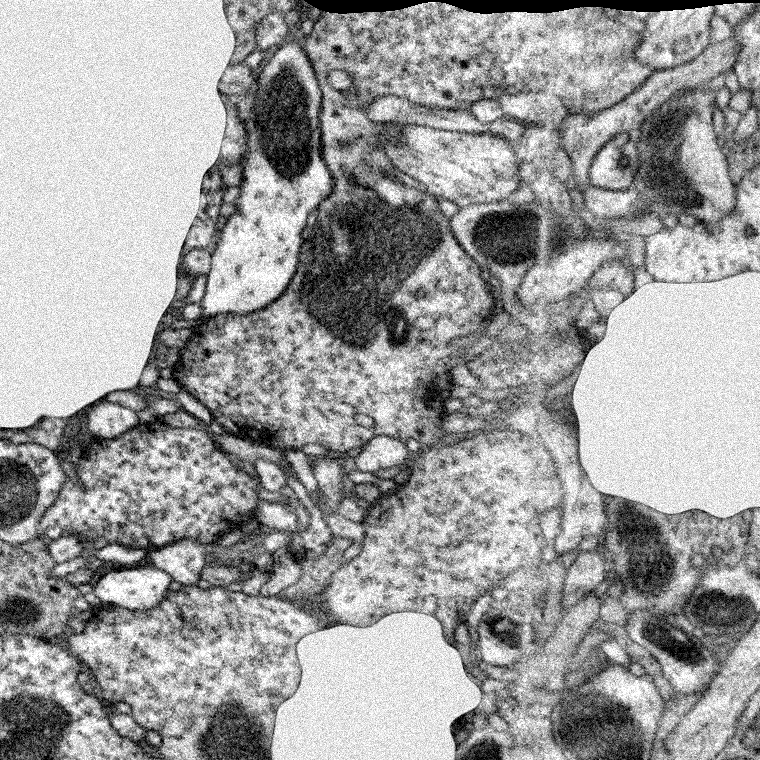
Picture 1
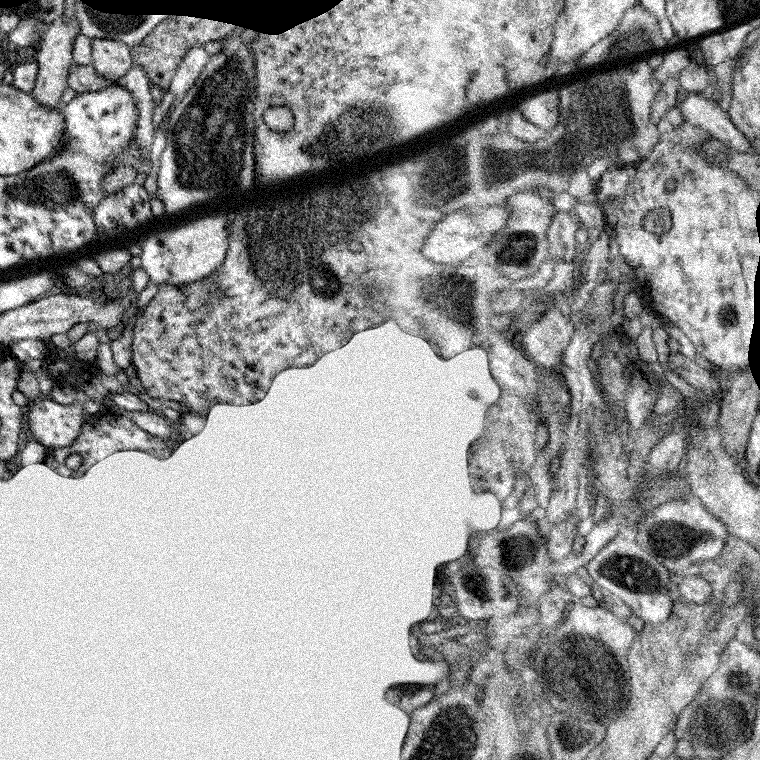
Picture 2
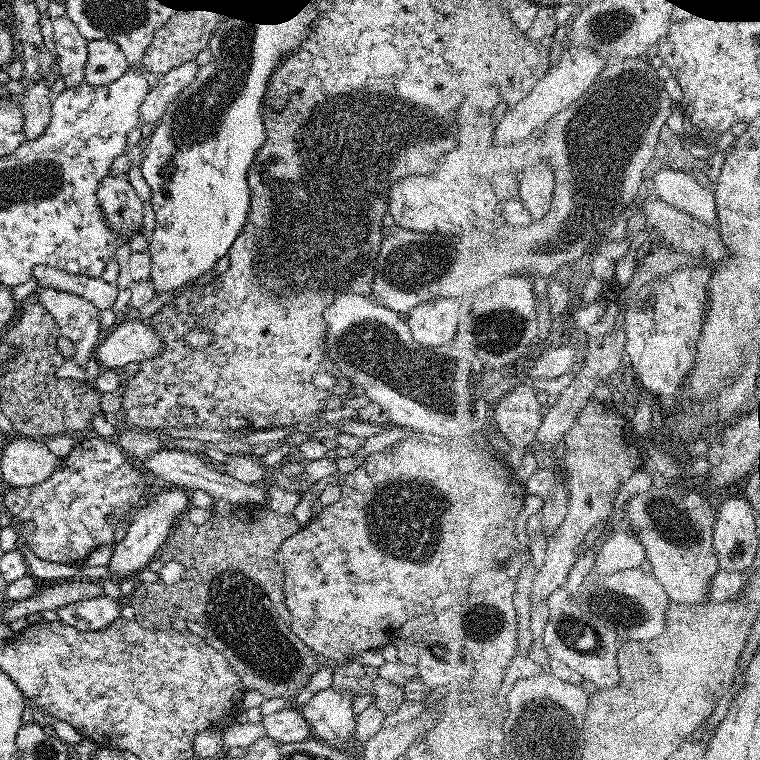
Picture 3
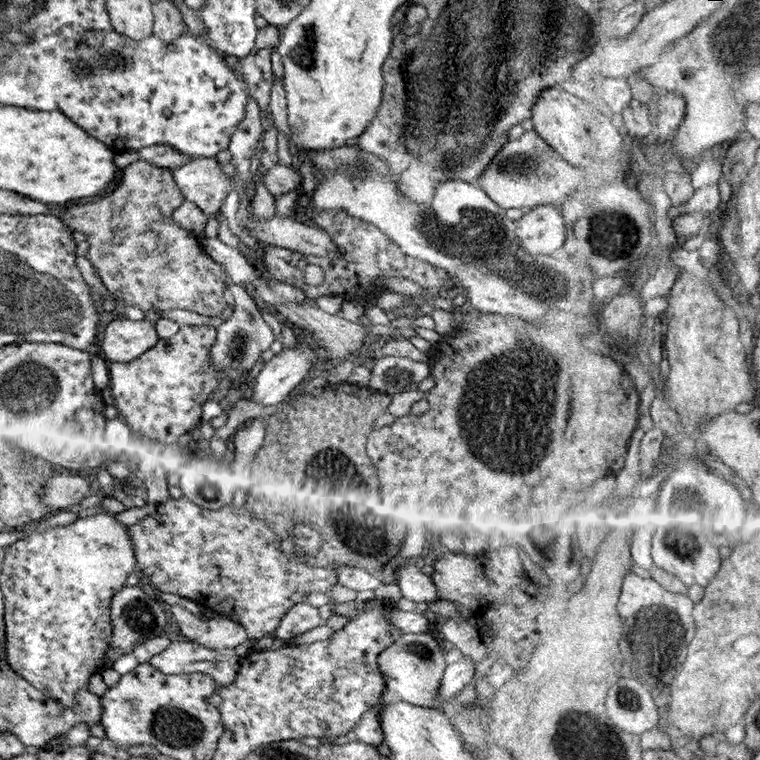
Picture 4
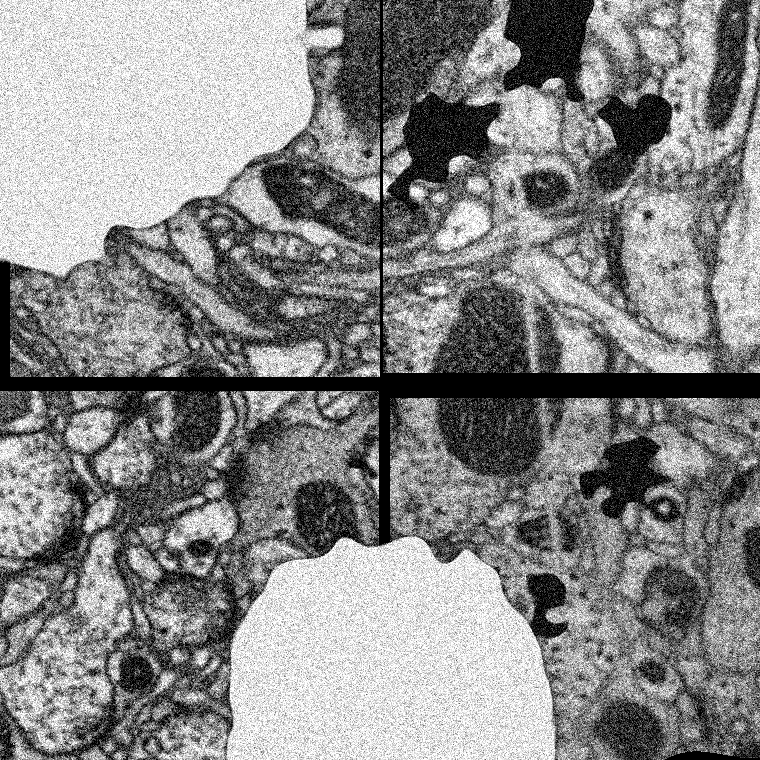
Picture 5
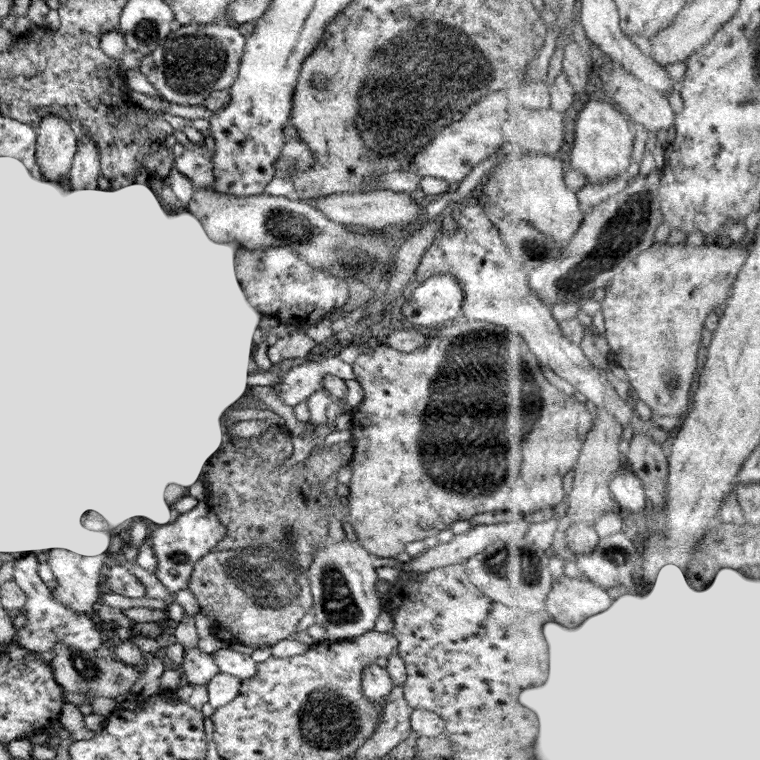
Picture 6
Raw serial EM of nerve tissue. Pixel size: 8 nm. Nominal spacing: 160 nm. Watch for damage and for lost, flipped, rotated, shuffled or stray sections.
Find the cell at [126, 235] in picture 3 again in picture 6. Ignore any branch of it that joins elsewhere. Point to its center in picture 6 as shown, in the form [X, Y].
[195, 163]

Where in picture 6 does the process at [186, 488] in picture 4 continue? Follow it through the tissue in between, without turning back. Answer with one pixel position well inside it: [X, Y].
[179, 546]

